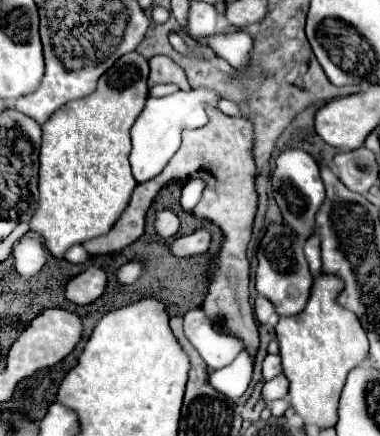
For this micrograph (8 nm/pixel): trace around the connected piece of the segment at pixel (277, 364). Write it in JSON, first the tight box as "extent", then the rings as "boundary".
{"extent":[263,355,281,381],"boundary":[[[267,355],[263,361],[263,379],[269,381],[277,373],[281,373],[281,357],[279,355]]]}

